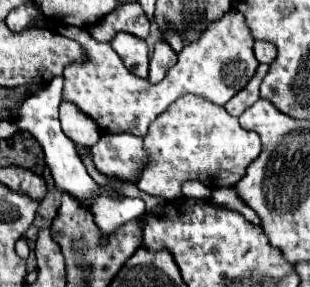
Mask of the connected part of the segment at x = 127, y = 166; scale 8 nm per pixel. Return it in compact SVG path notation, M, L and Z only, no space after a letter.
M104 133L100 141L90 147L90 153L100 173L120 179L138 179L148 157L142 139L130 133Z

